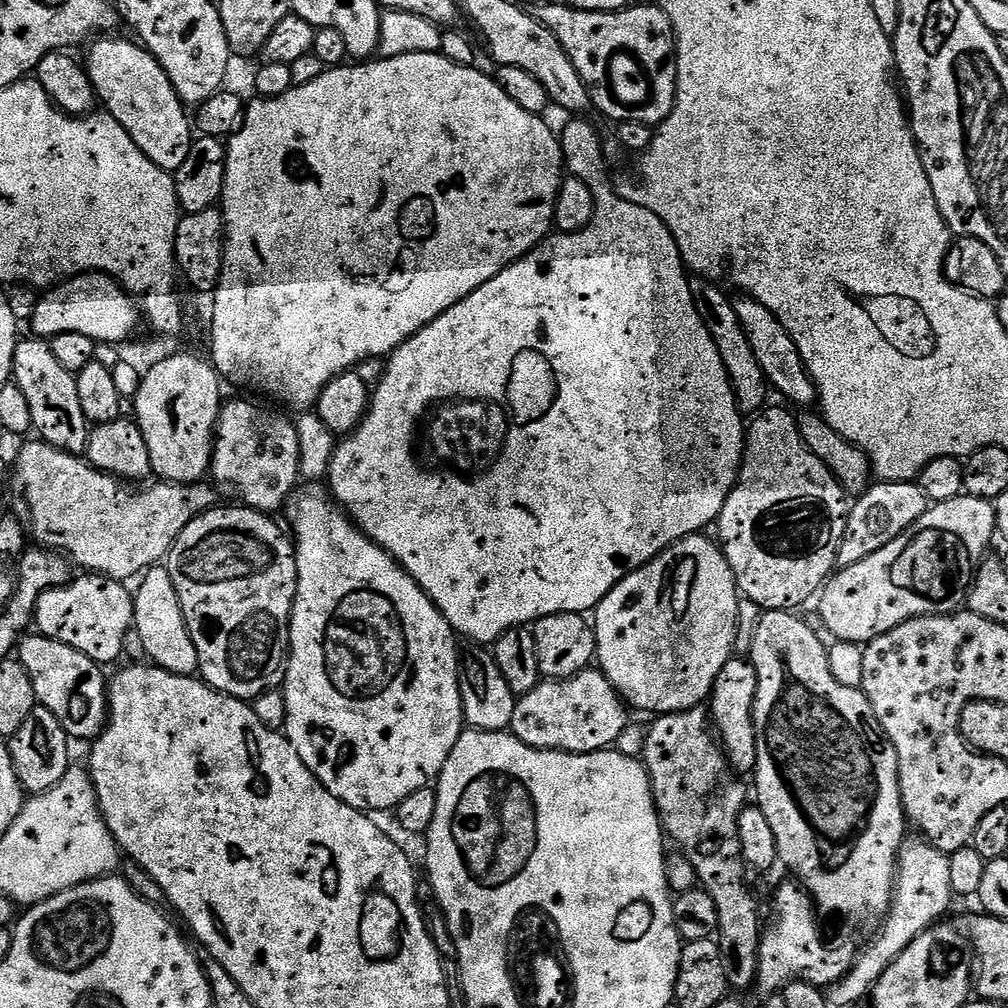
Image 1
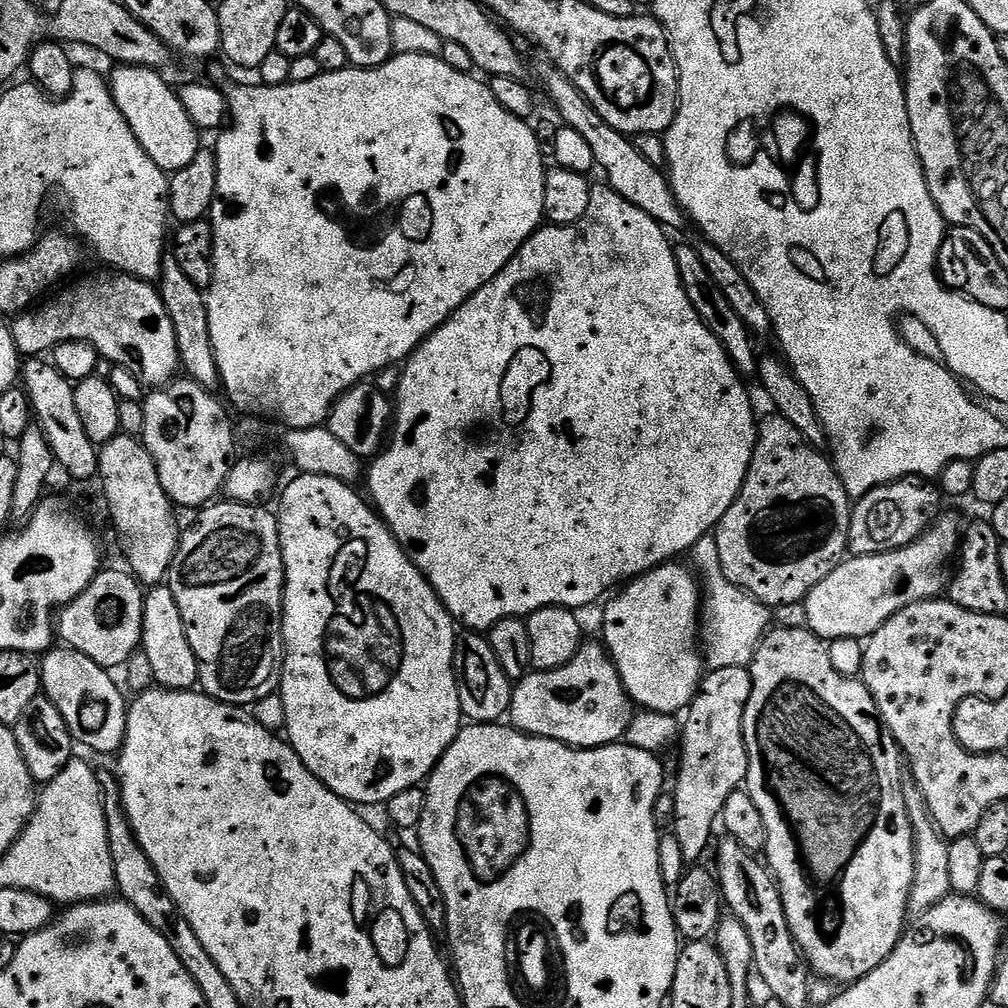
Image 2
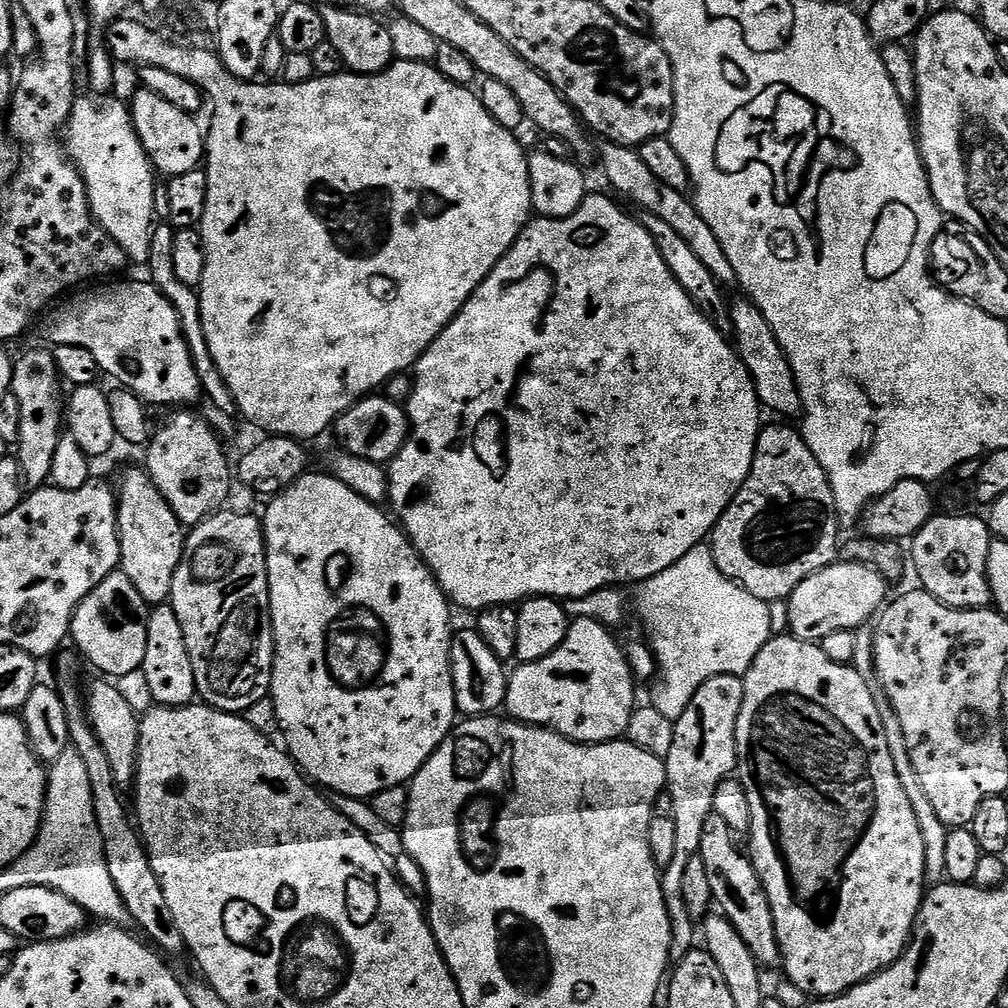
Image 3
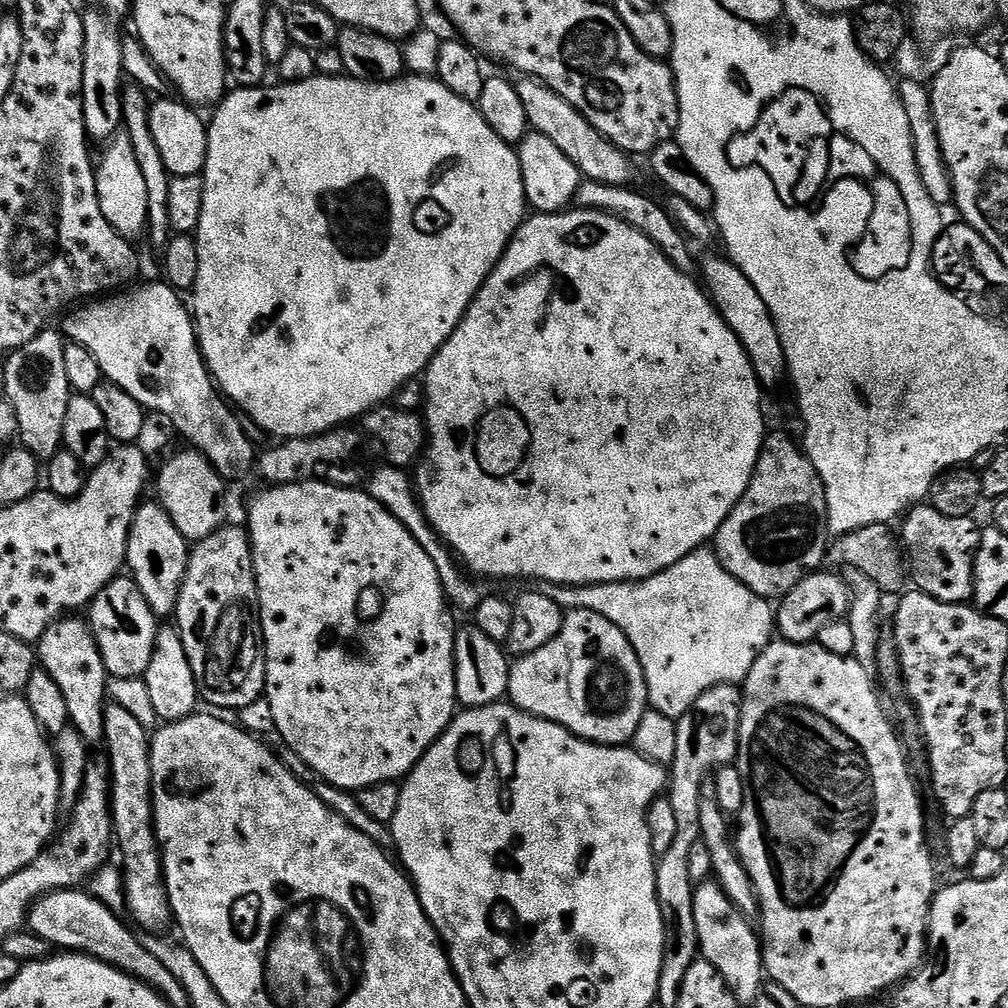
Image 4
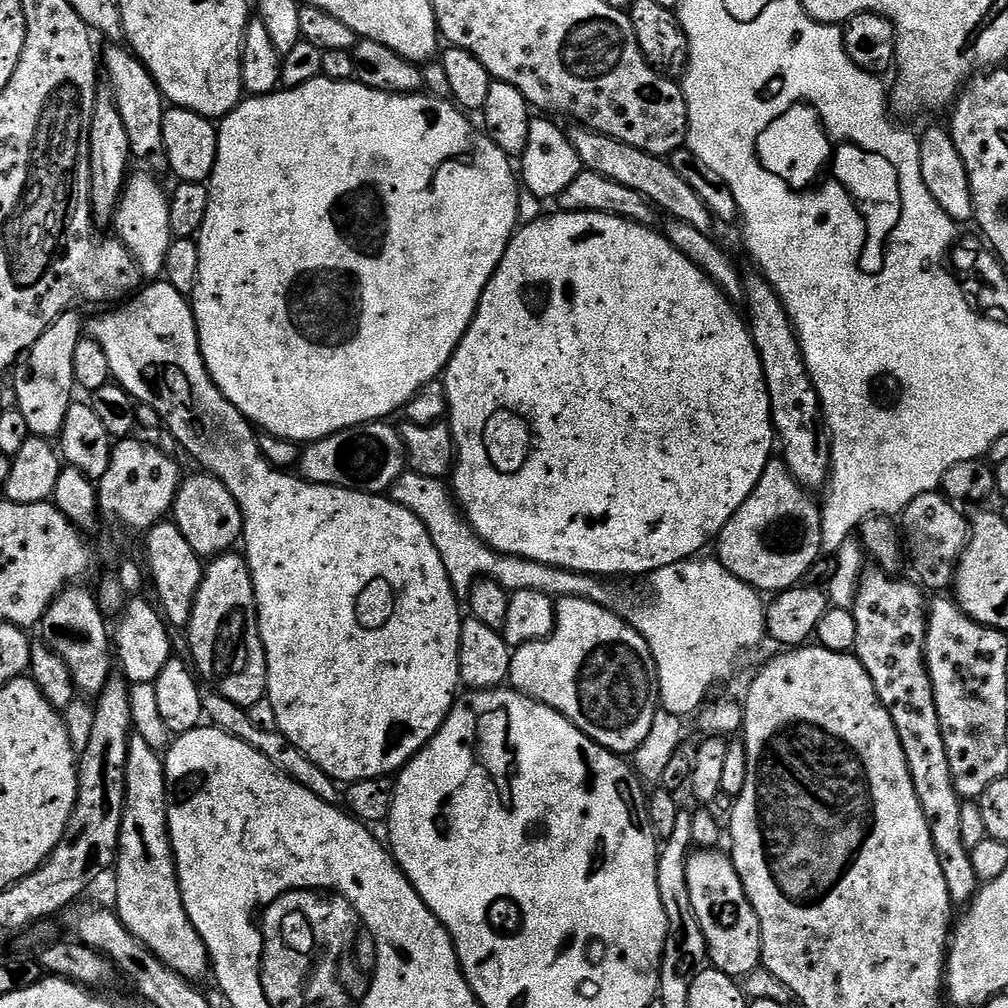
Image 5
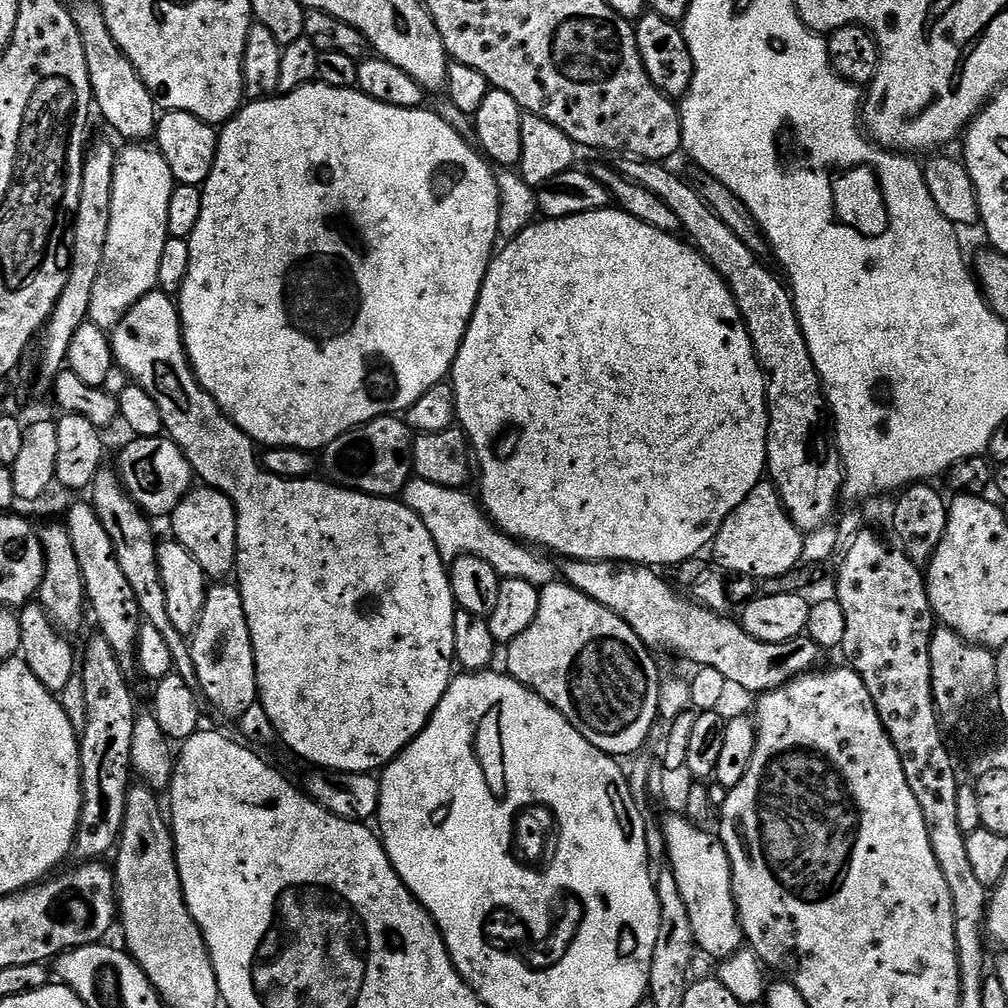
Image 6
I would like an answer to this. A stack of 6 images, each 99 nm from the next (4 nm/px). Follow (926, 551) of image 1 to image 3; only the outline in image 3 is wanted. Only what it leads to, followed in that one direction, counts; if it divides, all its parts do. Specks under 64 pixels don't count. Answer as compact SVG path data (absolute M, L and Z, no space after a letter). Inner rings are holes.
M837 562L810 574L786 601L791 635L800 640L823 642L826 634L838 630L860 630L885 607L890 584L878 569L868 564ZM888 596L888 597L887 597ZM885 599L885 600L884 600ZM873 615L873 616L872 616ZM872 616L872 617L871 617Z

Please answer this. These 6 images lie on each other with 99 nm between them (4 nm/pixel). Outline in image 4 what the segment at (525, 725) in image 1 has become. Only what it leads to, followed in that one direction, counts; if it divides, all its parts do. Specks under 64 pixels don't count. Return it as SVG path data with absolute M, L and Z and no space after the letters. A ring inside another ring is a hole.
M594 610L565 611L562 630L558 630L553 640L519 657L514 666L509 667L507 699L531 716L560 724L581 740L605 746L627 745L636 735L638 722L642 722L645 712L650 708L642 662L634 646L626 634L618 630L614 622L610 622L610 618L594 614Z

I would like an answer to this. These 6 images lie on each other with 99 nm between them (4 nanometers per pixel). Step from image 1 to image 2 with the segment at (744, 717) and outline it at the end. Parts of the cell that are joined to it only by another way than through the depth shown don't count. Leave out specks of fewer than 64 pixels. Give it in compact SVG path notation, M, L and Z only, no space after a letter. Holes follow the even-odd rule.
M726 666L725 668L713 668L700 681L700 690L696 697L693 698L691 704L686 709L686 715L682 720L682 731L678 737L678 749L680 748L680 769L676 772L676 827L674 833L682 848L682 858L688 866L695 865L696 860L704 851L713 843L712 831L718 828L718 821L721 819L724 807L726 806L726 798L730 798L730 794L737 791L748 779L748 751L746 750L746 742L744 741L744 711L748 705L750 698L750 690L752 689L752 673L748 668L739 668L738 666Z

